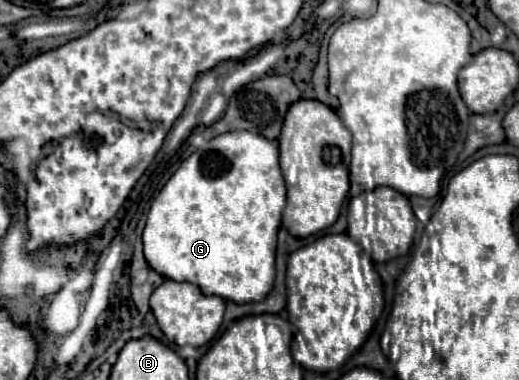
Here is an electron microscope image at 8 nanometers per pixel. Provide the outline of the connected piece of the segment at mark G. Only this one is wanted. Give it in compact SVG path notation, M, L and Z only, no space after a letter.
M255 132L219 134L181 162L177 172L153 200L143 230L145 260L155 272L175 282L189 282L205 296L221 296L235 304L261 302L275 282L275 246L285 208L285 180L279 166L279 143Z

